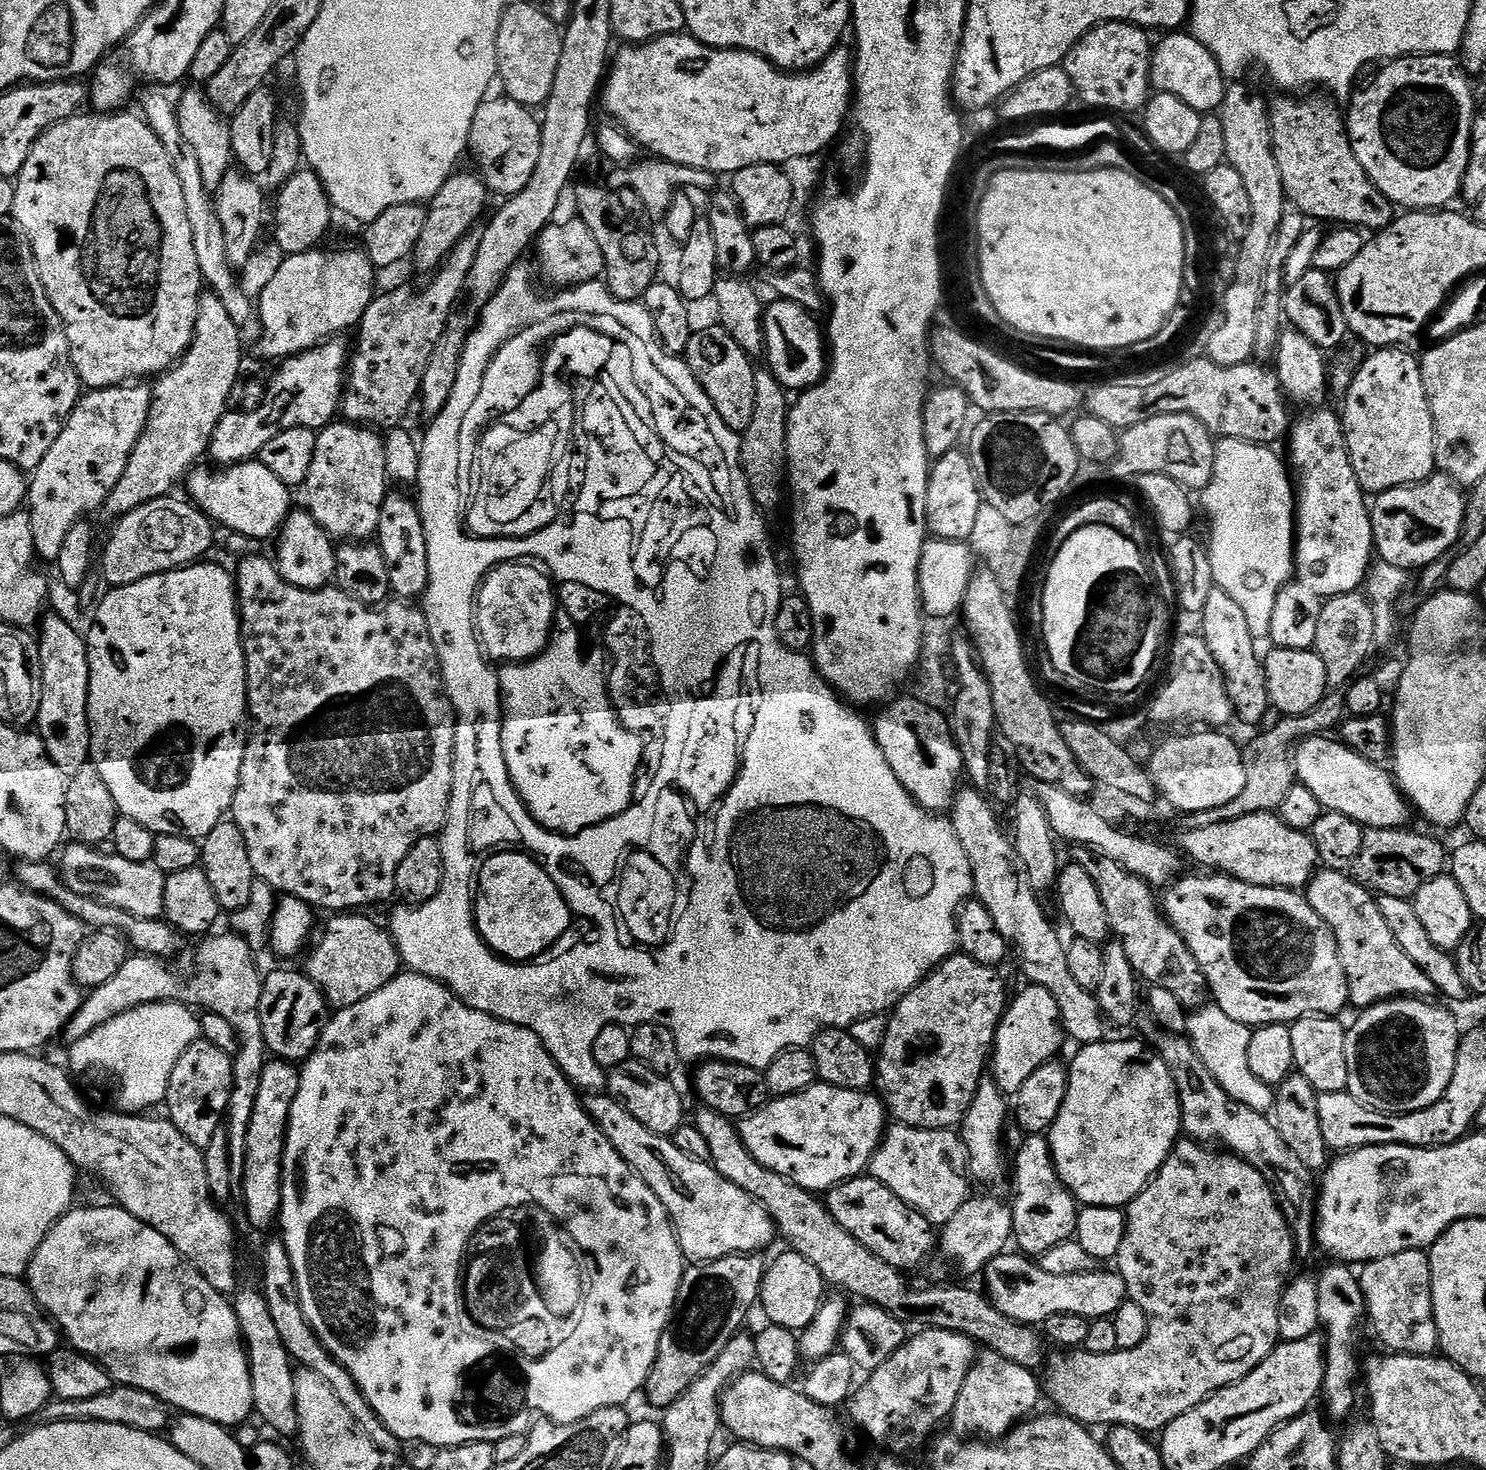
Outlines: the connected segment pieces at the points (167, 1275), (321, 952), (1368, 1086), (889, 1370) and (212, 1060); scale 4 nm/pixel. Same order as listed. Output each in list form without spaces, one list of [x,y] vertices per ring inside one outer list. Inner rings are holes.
[[[73,1207],[50,1230],[50,1234],[44,1239],[42,1246],[38,1246],[26,1273],[26,1283],[31,1289],[36,1303],[43,1309],[44,1315],[59,1329],[60,1336],[76,1351],[81,1352],[84,1356],[89,1356],[91,1360],[95,1360],[104,1367],[109,1378],[117,1385],[125,1384],[131,1388],[146,1390],[158,1397],[163,1404],[168,1405],[169,1409],[197,1415],[198,1418],[206,1418],[216,1424],[225,1426],[244,1424],[254,1412],[251,1368],[248,1365],[248,1351],[245,1348],[244,1338],[240,1333],[239,1318],[236,1317],[235,1307],[230,1303],[229,1297],[225,1293],[214,1290],[214,1286],[210,1286],[210,1282],[206,1282],[206,1278],[202,1278],[202,1274],[198,1274],[198,1270],[180,1255],[180,1251],[166,1237],[158,1234],[158,1230],[146,1226],[146,1222],[134,1218],[134,1214],[130,1214],[124,1208],[111,1207]]]
[[[332,914],[327,917],[324,929],[315,937],[314,943],[307,949],[308,961],[302,965],[303,971],[322,990],[333,1009],[349,1008],[354,1002],[362,1002],[362,998],[370,998],[370,994],[378,994],[382,986],[386,986],[402,971],[400,951],[396,941],[392,939],[391,931],[380,924],[375,924],[368,914]]]
[[[1402,996],[1394,1000],[1384,1000],[1365,1008],[1360,1017],[1346,1028],[1346,1070],[1348,1071],[1348,1092],[1358,1102],[1383,1112],[1413,1112],[1434,1106],[1438,1098],[1450,1086],[1454,1074],[1454,1062],[1458,1058],[1458,1046],[1462,1027],[1443,1008],[1445,1005],[1432,1004],[1428,998]]]
[[[924,1328],[921,1333],[913,1340],[905,1339],[902,1347],[851,1393],[846,1404],[853,1422],[864,1428],[874,1443],[884,1444],[892,1436],[897,1448],[893,1449],[900,1454],[927,1441],[937,1431],[935,1428],[951,1417],[954,1402],[962,1394],[962,1382],[966,1382],[966,1374],[970,1374],[978,1355],[976,1341],[957,1332]]]
[[[203,1038],[196,1040],[178,1058],[178,1066],[174,1066],[174,1074],[170,1074],[168,1099],[166,1101],[167,1119],[171,1120],[194,1146],[203,1149],[210,1146],[210,1138],[214,1138],[214,1130],[222,1126],[228,1104],[231,1101],[233,1087],[233,1057],[227,1056],[218,1046],[210,1046]]]

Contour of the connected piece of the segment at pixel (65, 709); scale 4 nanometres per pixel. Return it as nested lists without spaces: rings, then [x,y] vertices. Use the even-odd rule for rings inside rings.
[[[47,615],[40,624],[40,630],[42,630],[40,636],[38,634],[37,648],[39,650],[39,660],[42,666],[42,701],[39,703],[39,714],[36,716],[36,730],[40,739],[44,743],[44,748],[47,750],[48,757],[54,762],[56,766],[62,769],[66,774],[71,774],[78,771],[84,764],[89,763],[91,759],[92,749],[92,734],[89,730],[89,718],[88,718],[88,700],[89,700],[89,654],[88,645],[85,637],[70,624],[68,624],[60,616]]]

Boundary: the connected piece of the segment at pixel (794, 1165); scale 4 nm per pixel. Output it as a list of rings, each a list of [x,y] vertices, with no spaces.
[[[817,1082],[811,1084],[805,1092],[793,1096],[769,1099],[764,1107],[743,1117],[738,1127],[745,1146],[774,1174],[782,1174],[790,1182],[813,1194],[826,1194],[834,1186],[856,1176],[865,1175],[872,1163],[876,1147],[880,1145],[886,1131],[886,1109],[879,1095],[865,1090],[855,1092],[849,1088],[835,1088],[833,1084]]]

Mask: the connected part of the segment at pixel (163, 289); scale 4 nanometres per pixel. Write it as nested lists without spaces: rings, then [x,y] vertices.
[[[84,115],[71,116],[69,120],[55,124],[38,138],[38,142],[30,150],[30,158],[26,158],[26,166],[22,166],[20,175],[14,180],[12,217],[19,224],[28,245],[32,247],[42,286],[64,324],[80,383],[85,389],[95,390],[124,386],[133,378],[159,377],[188,351],[192,345],[192,335],[198,318],[202,281],[198,270],[198,257],[194,254],[194,234],[190,230],[190,218],[186,214],[186,202],[182,198],[182,182],[178,182],[178,174],[160,139],[152,133],[152,129],[139,115]]]

